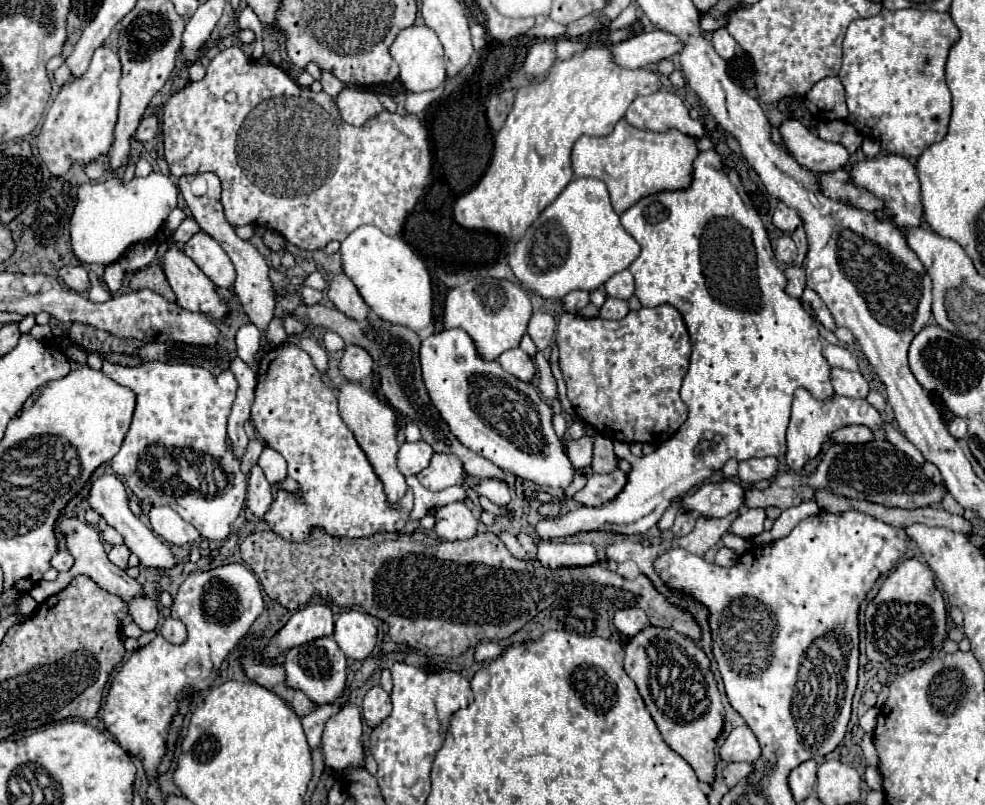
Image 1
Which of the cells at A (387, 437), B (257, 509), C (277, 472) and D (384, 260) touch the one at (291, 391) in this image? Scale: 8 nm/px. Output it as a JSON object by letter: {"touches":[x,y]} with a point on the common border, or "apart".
{"A":{"touches":[365,454]},"B":{"touches":[268,509]},"C":{"touches":[279,453]},"D":"apart"}

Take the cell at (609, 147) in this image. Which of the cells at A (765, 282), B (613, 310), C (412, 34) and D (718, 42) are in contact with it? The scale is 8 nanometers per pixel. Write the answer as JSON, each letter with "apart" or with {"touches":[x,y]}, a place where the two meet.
{"A":{"touches":[667,190]},"B":"apart","C":"apart","D":"apart"}

